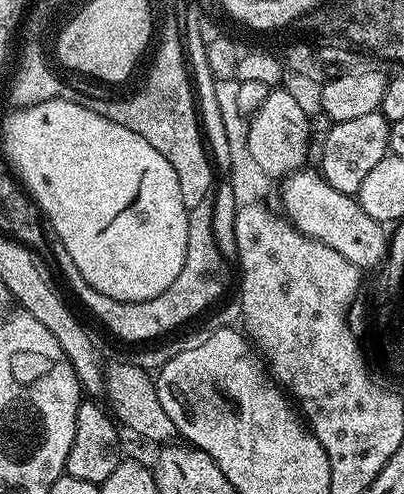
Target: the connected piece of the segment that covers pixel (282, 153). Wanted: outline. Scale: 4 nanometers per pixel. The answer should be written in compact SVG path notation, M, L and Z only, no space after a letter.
M275 88L248 121L248 146L262 171L272 180L282 179L296 170L304 169L312 137L312 119L303 106L284 88Z

